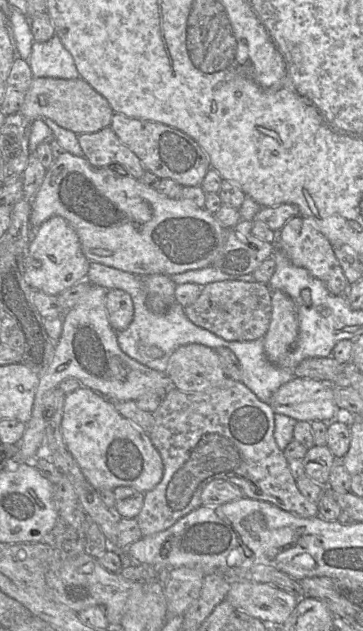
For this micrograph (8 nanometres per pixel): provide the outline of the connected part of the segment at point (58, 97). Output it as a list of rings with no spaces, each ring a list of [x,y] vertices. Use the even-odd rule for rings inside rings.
[[[40,77],[33,78],[18,113],[31,120],[50,118],[60,127],[79,135],[109,127],[114,111],[108,101],[81,77]]]

